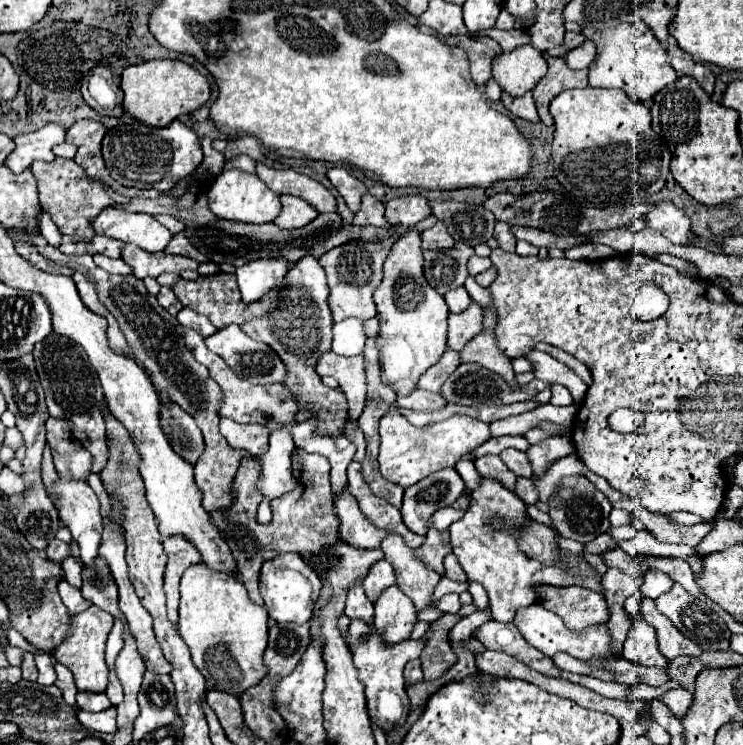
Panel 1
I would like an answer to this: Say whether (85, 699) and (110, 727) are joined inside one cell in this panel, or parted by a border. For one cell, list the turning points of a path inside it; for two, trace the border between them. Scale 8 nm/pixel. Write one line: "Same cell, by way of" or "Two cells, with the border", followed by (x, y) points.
Two cells, with the border (79, 710), (87, 712), (100, 712), (105, 711), (106, 709), (109, 709), (112, 706)

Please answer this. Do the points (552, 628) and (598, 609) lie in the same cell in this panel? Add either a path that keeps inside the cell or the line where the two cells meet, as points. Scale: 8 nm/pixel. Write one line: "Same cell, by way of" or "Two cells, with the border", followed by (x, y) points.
Two cells, with the border (538, 602), (548, 611), (556, 613), (560, 617), (561, 622), (564, 622), (564, 625), (570, 631), (583, 631), (594, 625), (606, 624)

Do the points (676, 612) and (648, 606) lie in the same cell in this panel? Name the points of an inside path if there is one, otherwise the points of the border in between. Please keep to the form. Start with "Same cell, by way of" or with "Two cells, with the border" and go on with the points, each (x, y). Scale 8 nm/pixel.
Two cells, with the border (655, 600), (657, 610), (662, 615), (665, 615), (665, 618), (668, 618), (669, 622), (672, 622), (672, 625), (685, 638), (692, 639), (704, 651)

